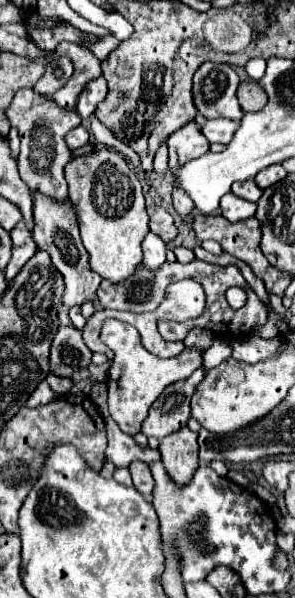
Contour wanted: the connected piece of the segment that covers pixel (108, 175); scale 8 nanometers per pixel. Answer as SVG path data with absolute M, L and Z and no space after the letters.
M96 150L86 156L76 156L68 166L66 166L66 182L68 182L68 196L74 204L78 224L80 224L80 234L84 248L90 254L90 268L100 274L100 278L112 282L112 284L122 284L128 280L138 264L142 262L142 240L150 232L148 230L148 214L144 208L144 194L142 194L142 184L134 170L128 166L124 156L120 152L112 150Z

